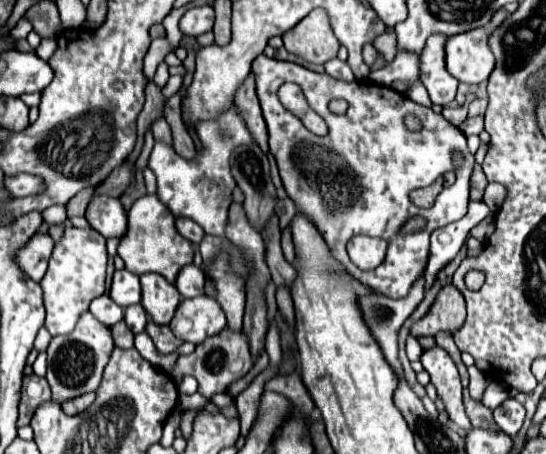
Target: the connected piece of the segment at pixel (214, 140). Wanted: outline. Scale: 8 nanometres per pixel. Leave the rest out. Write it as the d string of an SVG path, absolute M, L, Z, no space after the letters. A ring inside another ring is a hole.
M232 105L214 119L198 121L196 135L202 149L194 159L180 157L172 145L156 141L148 159L148 167L156 175L156 195L172 211L174 217L190 217L196 221L208 235L226 237L228 225L228 207L232 203L232 189L236 181L230 171L230 155L238 145L252 145L254 137L248 131L238 107Z

